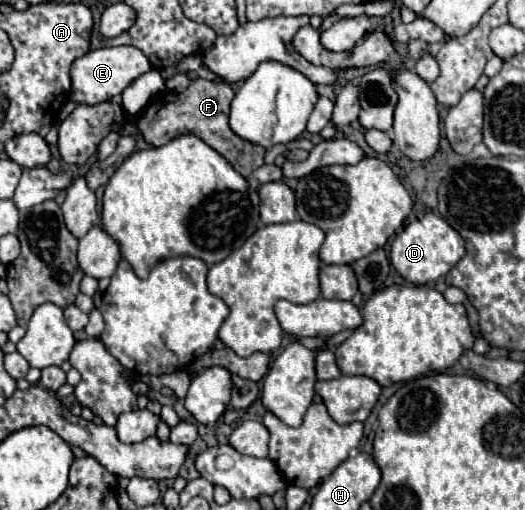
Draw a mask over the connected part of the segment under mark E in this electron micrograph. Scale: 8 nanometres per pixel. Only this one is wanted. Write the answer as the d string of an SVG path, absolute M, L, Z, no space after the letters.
M131 45L89 51L81 59L77 59L71 67L71 85L73 85L71 99L83 105L97 105L97 103L109 101L111 97L121 95L123 89L131 85L131 81L135 81L135 77L141 77L147 71L151 71L151 63L139 49Z

